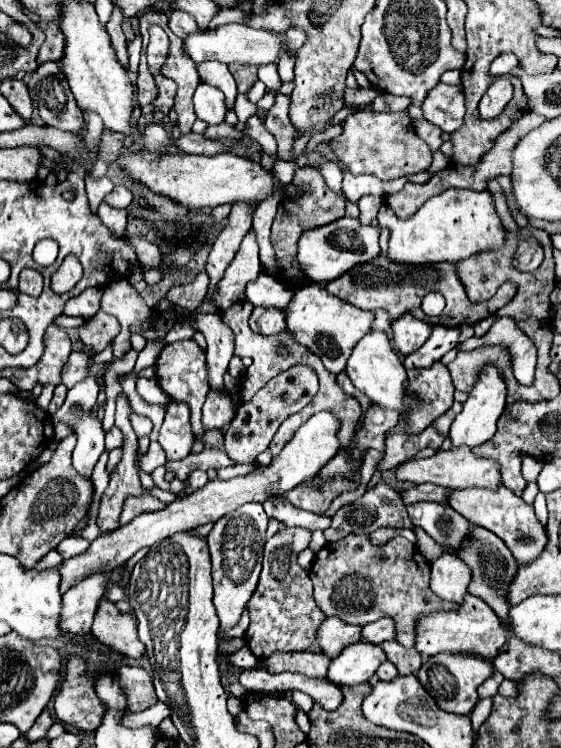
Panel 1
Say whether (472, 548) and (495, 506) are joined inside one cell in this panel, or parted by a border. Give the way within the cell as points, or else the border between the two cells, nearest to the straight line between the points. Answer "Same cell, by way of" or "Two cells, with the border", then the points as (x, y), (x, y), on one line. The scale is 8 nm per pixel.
Two cells, with the border (471, 524), (483, 526), (494, 532), (496, 536), (499, 536), (508, 545), (510, 552), (512, 552), (519, 564)

